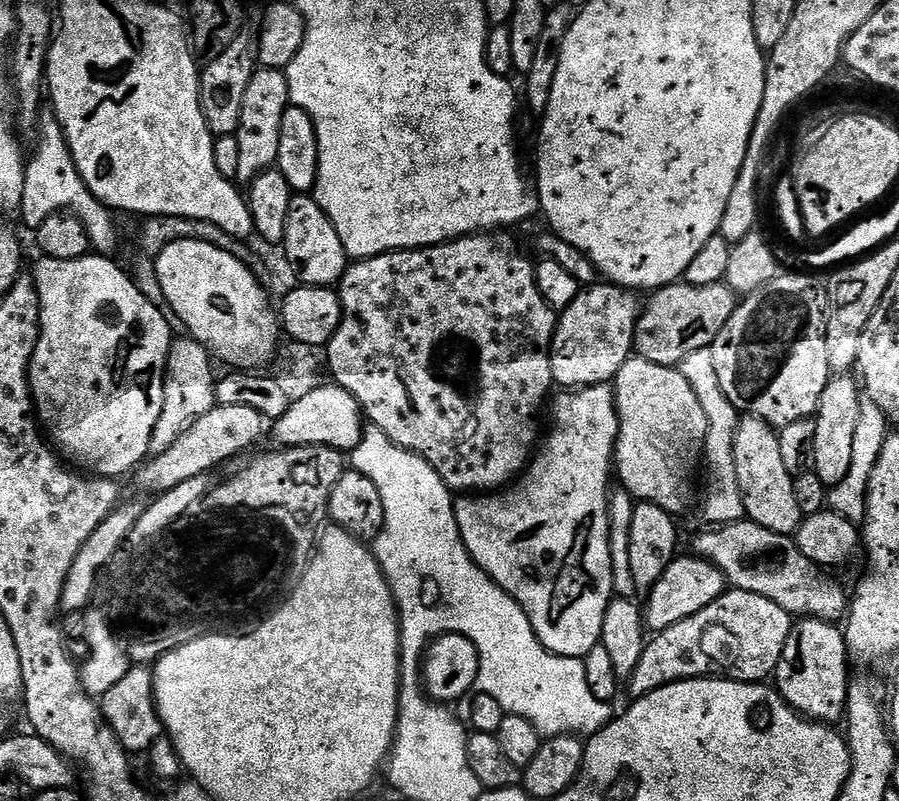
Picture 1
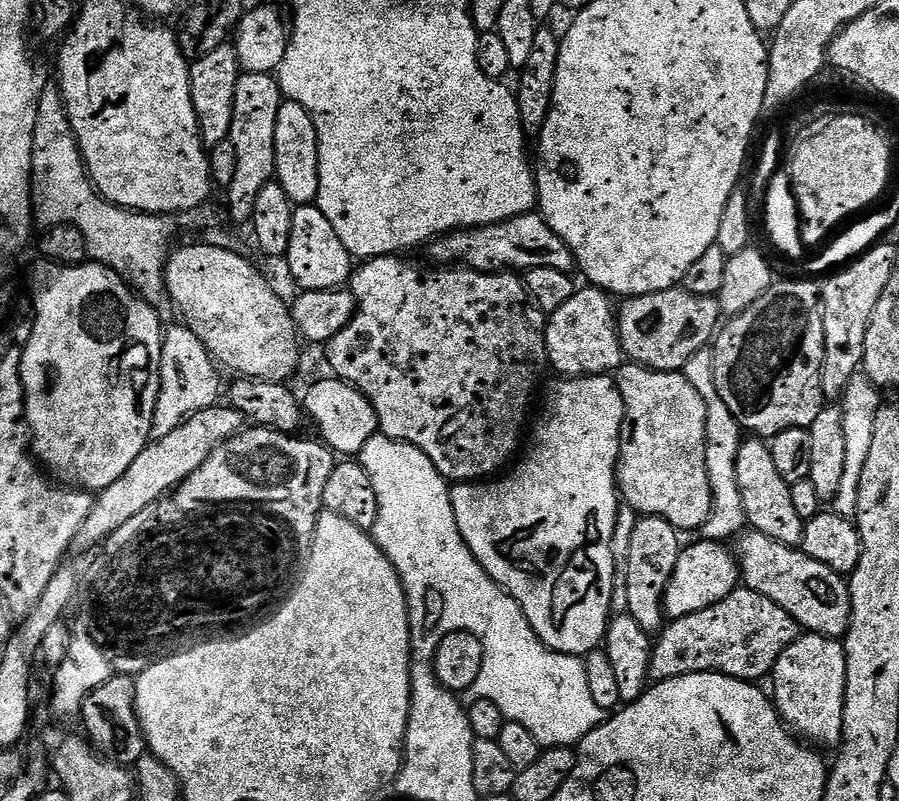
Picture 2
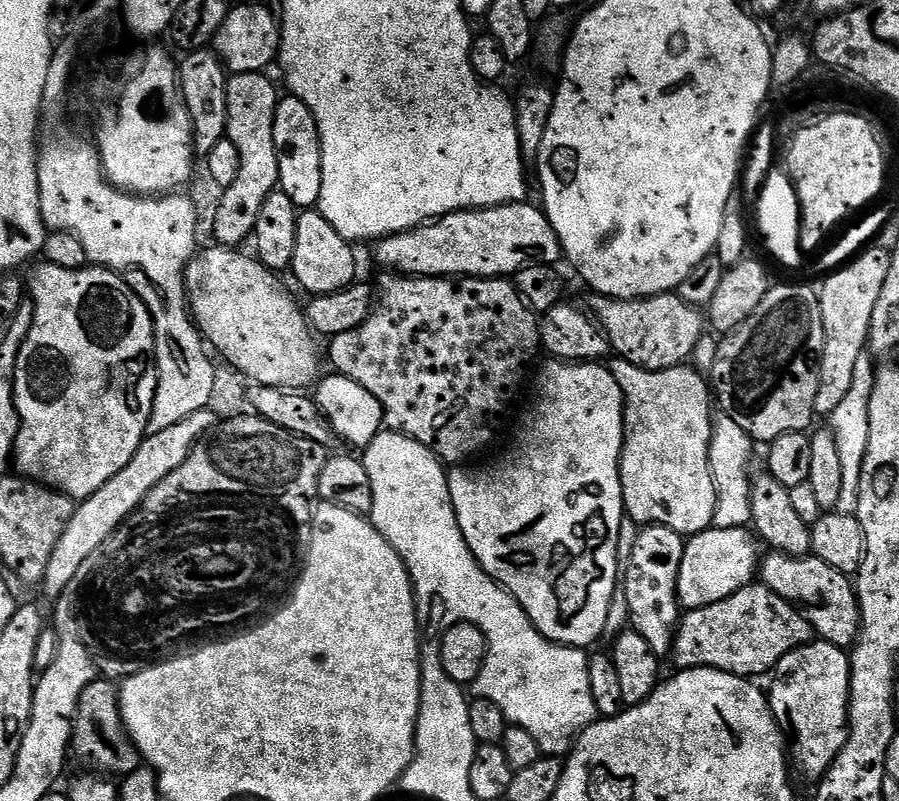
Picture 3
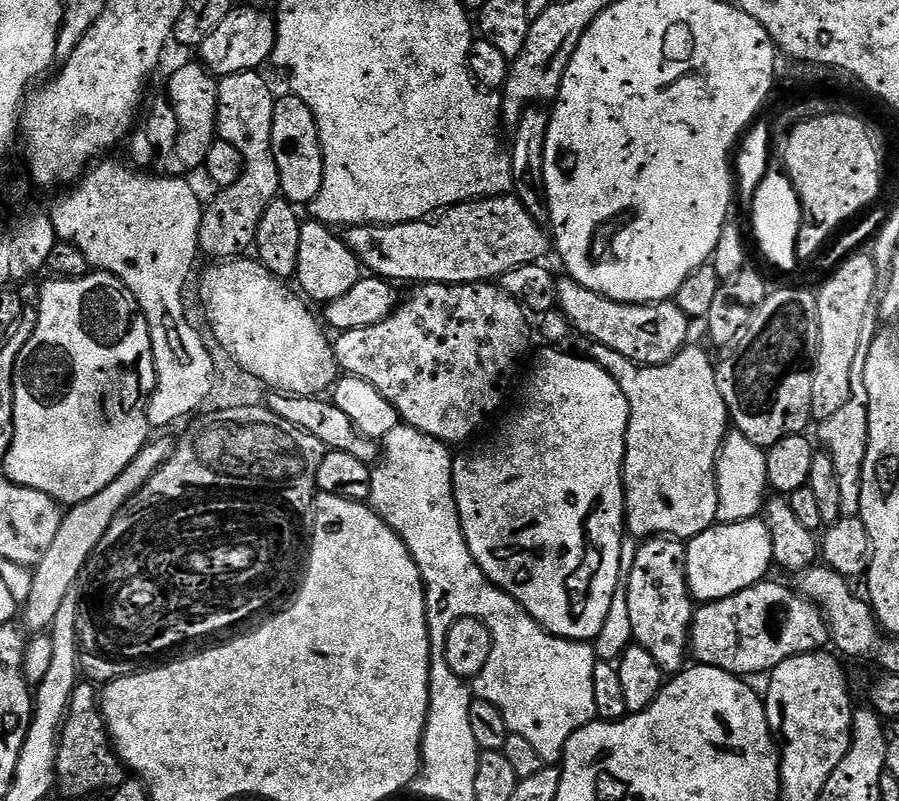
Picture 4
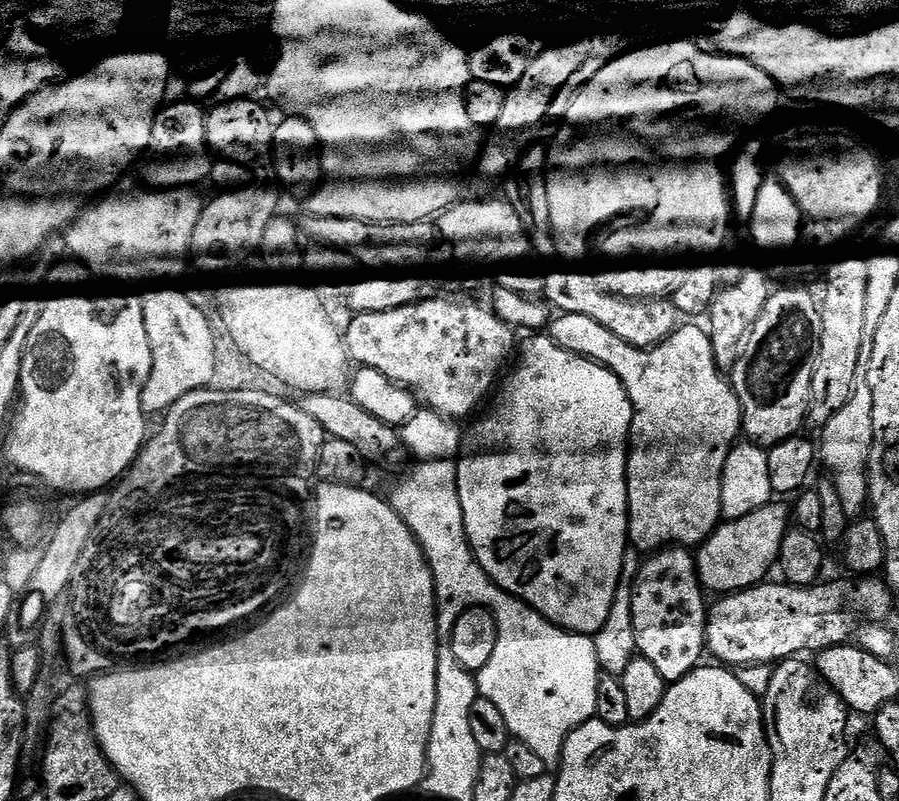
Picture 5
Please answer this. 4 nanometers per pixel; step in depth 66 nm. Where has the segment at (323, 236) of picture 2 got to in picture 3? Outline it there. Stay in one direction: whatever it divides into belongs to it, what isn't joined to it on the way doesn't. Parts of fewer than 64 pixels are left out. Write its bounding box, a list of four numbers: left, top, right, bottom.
[290,210,357,297]

